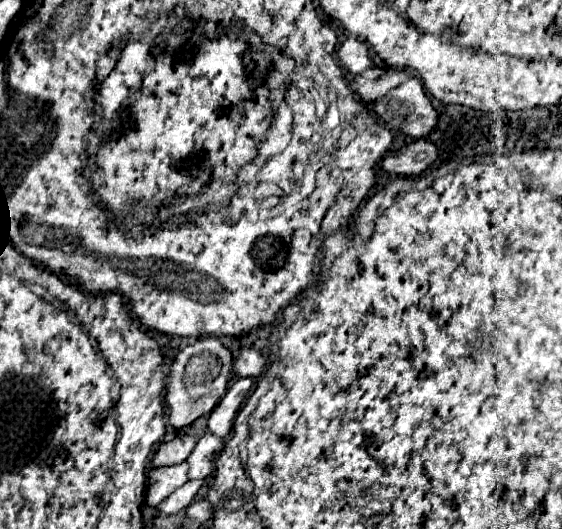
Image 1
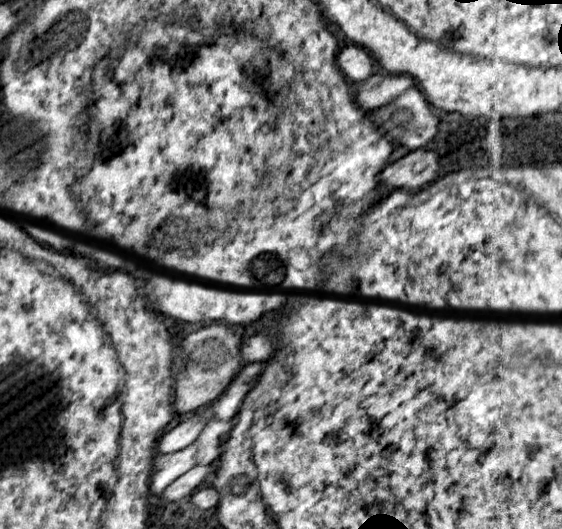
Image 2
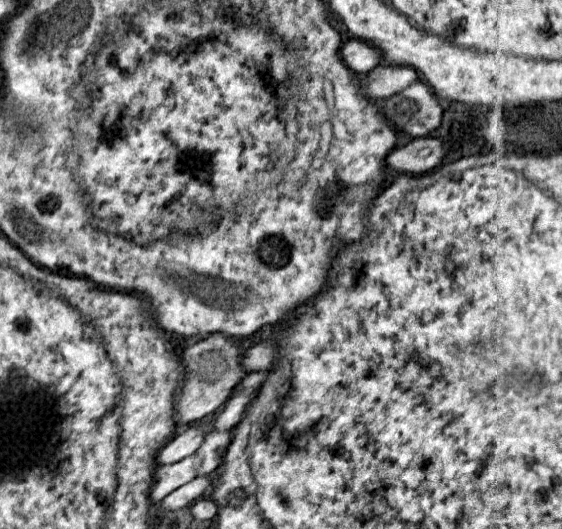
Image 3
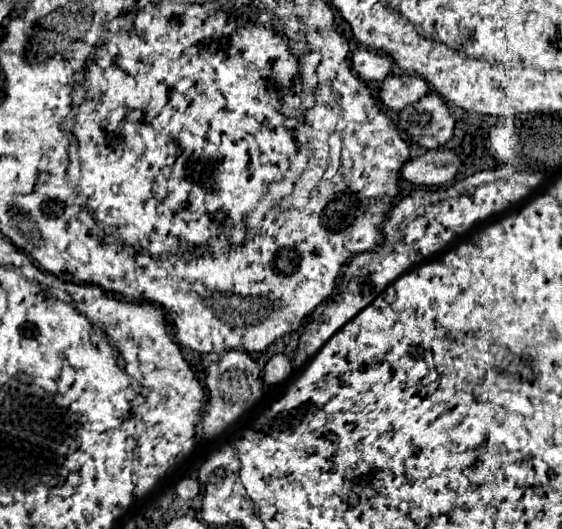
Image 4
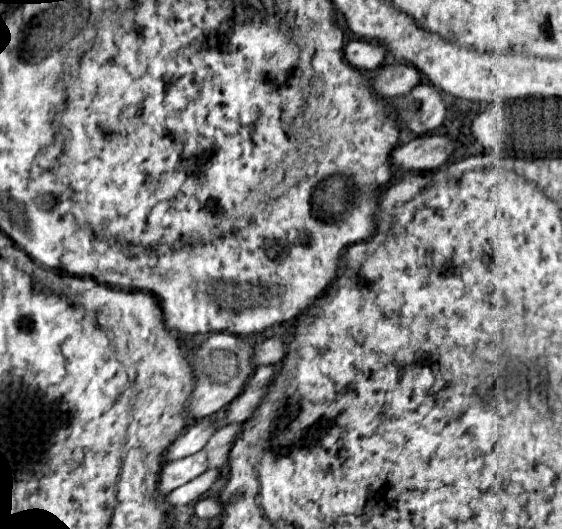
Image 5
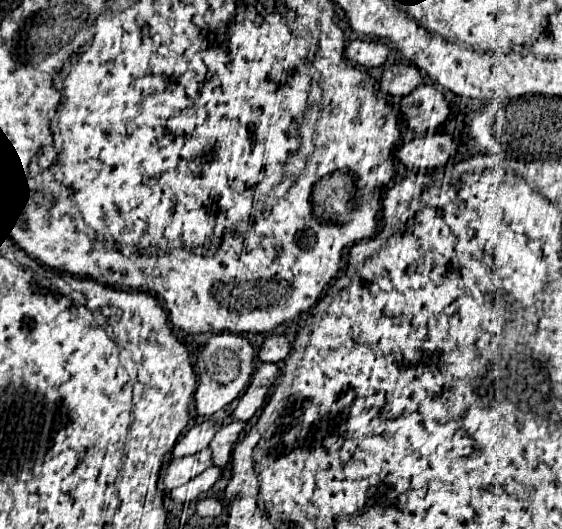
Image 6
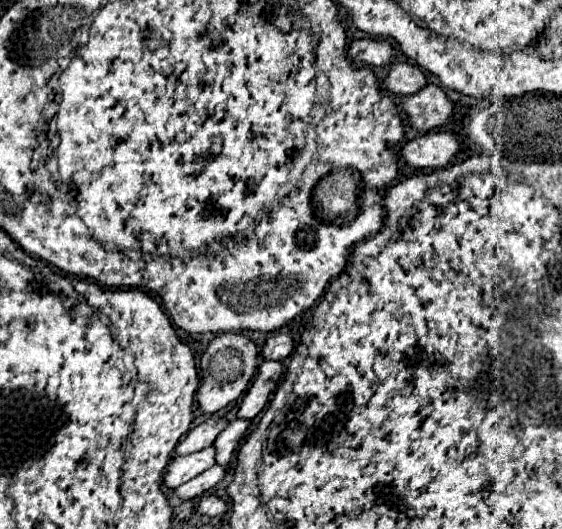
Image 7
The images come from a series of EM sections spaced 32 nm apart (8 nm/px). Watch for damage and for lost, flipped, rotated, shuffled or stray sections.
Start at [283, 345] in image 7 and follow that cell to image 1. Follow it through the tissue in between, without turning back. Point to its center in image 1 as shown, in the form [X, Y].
[249, 363]

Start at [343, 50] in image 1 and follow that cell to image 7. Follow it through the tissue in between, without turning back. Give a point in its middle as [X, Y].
[377, 54]

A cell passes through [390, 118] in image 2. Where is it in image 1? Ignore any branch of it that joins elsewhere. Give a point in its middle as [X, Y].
[405, 108]

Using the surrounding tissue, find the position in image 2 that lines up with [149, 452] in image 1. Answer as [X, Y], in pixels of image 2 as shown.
[152, 440]

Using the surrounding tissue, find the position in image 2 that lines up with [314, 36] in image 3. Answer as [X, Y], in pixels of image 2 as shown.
[313, 42]

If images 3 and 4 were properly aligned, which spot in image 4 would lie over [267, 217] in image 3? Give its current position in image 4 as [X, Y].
[277, 229]

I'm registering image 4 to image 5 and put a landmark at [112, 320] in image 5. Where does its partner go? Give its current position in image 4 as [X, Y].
[121, 331]

